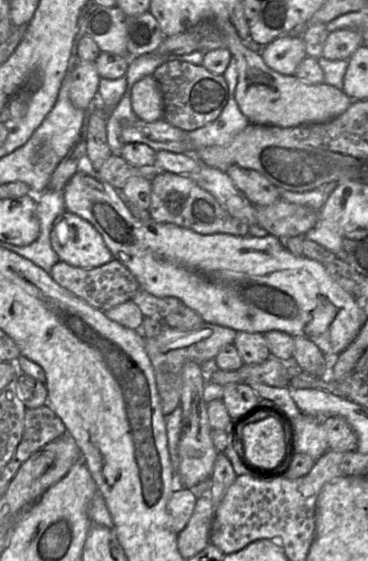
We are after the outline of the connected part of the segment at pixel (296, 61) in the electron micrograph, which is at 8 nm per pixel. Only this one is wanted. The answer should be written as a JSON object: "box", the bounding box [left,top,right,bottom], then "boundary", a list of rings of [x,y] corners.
{"box":[261,35,307,75],"boundary":[[[283,35],[261,48],[265,64],[283,75],[294,75],[307,52],[301,35]]]}

